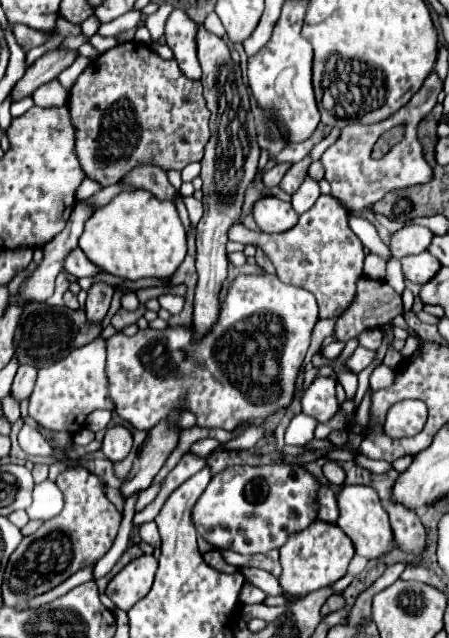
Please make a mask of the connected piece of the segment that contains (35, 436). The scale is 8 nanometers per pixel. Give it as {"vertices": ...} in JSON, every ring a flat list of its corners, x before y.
{"vertices":[[24,426,24,428,20,430,18,442,20,442,20,448,22,448,28,456,32,456,32,458,50,456,50,454,54,454,54,452,62,452,60,448,54,450,54,448,48,444,48,440,46,440,40,432,32,430,30,426]]}

